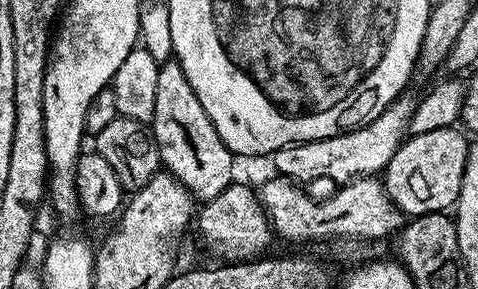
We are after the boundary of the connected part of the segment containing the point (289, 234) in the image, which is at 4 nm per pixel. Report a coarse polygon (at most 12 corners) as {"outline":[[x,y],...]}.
{"outline":[[271,175],[260,187],[286,240],[379,242],[404,214],[378,178],[313,200]]}

